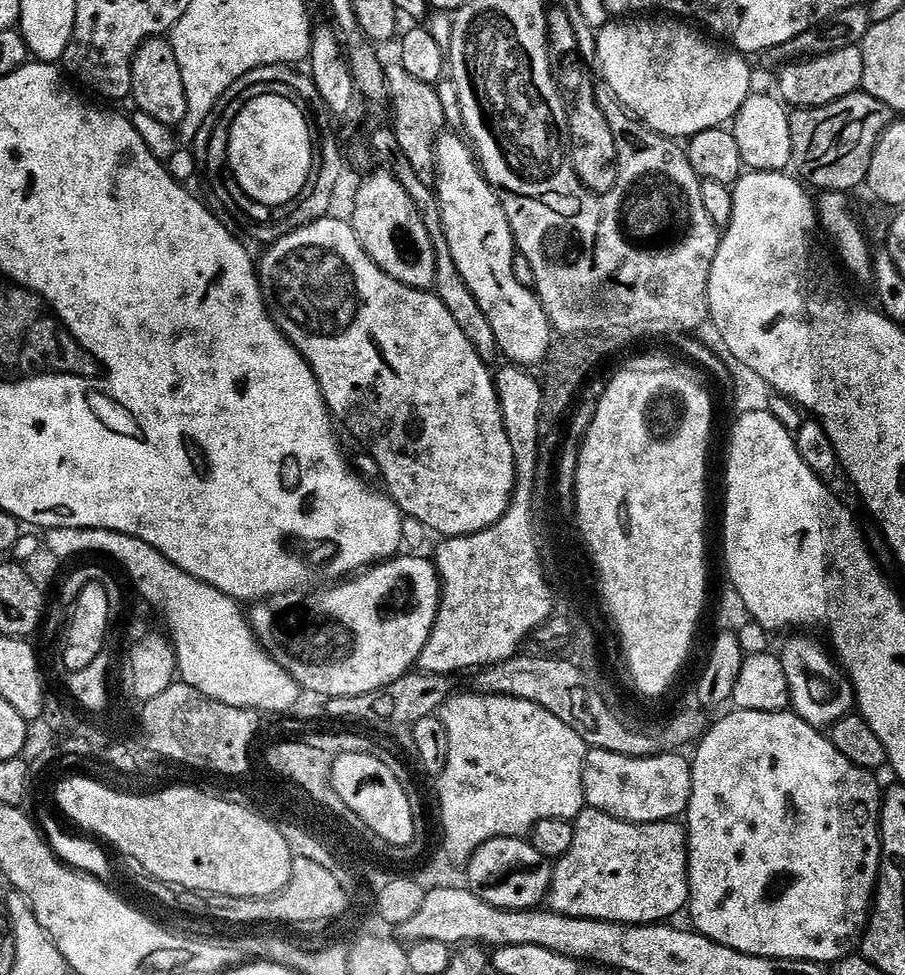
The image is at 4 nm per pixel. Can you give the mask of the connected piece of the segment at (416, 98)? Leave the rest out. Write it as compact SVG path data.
M392 62L386 68L388 74L388 100L392 104L391 127L400 155L416 172L433 171L436 163L436 141L442 135L440 127L444 124L444 104L440 101L440 96L436 93L437 89L426 82L418 82L399 62Z

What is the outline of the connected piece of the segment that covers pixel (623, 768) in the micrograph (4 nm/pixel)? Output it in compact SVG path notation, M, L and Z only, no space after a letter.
M593 748L584 759L582 770L584 803L631 824L653 824L676 820L688 810L692 793L692 765L684 756L623 756Z

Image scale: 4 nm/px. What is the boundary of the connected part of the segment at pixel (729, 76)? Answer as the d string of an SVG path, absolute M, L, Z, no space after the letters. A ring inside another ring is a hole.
M680 18L625 20L628 20L625 24L609 22L596 32L594 64L600 67L599 79L606 81L609 90L636 120L659 136L691 138L736 119L742 102L753 91L752 72L743 55L713 42L703 31Z

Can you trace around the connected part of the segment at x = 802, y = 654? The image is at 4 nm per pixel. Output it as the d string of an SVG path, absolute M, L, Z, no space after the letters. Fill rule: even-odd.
M792 636L785 642L784 649L779 649L778 655L782 670L786 672L786 682L790 682L791 711L810 726L828 730L853 711L856 694L847 672L825 645L824 648L808 636Z

